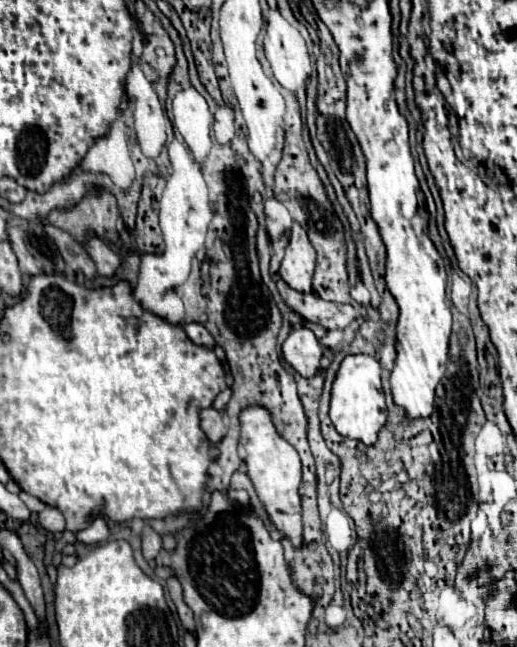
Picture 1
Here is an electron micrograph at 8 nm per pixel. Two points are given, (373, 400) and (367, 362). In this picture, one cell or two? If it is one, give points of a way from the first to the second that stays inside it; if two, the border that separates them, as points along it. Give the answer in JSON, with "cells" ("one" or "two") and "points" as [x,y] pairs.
{"cells":"one","points":[[369,396]]}

